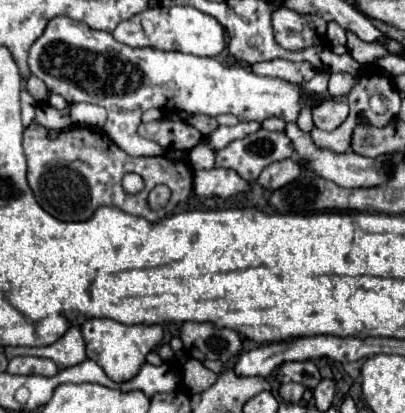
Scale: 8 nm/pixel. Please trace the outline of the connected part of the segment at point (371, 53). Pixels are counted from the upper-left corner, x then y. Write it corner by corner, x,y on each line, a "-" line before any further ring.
347,32
347,50
349,50
351,58
357,60
359,64
371,64
371,62
375,62
375,58
387,54
385,46
381,46
381,44
367,44
367,42
359,40
351,32

